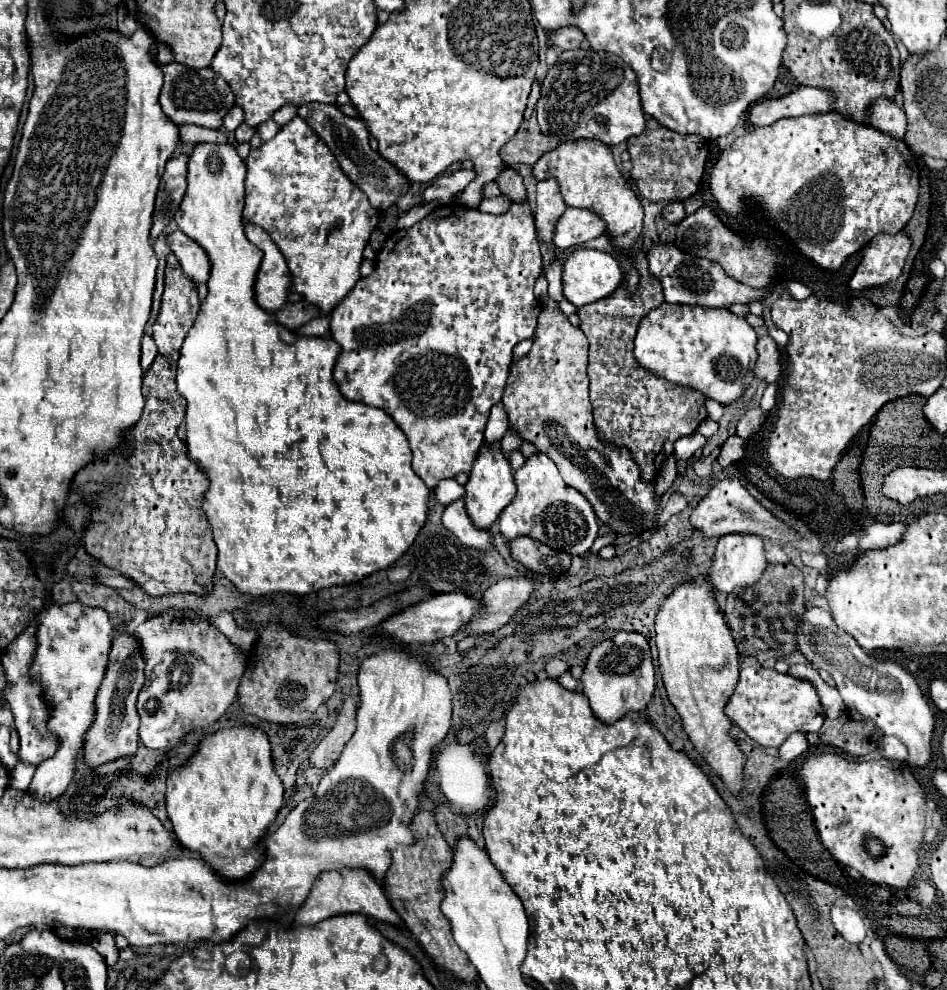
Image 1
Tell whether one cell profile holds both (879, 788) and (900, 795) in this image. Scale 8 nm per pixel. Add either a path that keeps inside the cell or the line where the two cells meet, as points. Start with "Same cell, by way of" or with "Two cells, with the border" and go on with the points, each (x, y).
Same cell, by way of (890, 790)

